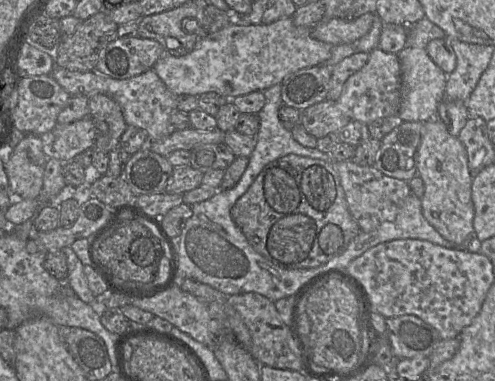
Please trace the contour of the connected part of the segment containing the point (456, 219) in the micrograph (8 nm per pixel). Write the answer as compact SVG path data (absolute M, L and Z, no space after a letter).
M438 118L424 122L421 142L416 153L417 175L424 183L421 198L425 219L447 241L461 246L474 237L472 180L468 168L467 151L458 137L452 136Z

